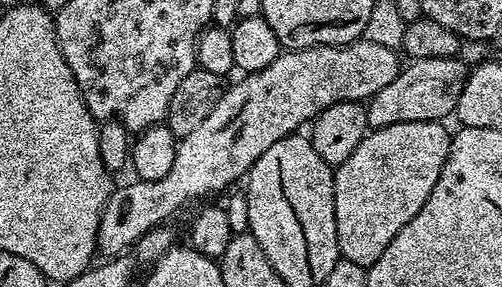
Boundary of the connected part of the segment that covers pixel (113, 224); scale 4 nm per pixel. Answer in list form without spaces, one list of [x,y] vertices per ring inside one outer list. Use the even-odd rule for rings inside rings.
[[[363,37],[353,39],[343,47],[305,47],[299,51],[286,49],[279,53],[272,65],[243,74],[239,83],[234,83],[231,87],[229,84],[223,90],[212,113],[208,113],[208,117],[204,117],[204,121],[200,121],[200,125],[192,129],[188,137],[178,140],[176,161],[172,161],[172,169],[168,169],[167,176],[160,181],[138,179],[134,183],[126,183],[123,187],[115,186],[111,190],[104,205],[104,213],[100,217],[98,251],[106,257],[117,257],[129,252],[140,237],[165,224],[169,215],[176,214],[178,207],[193,199],[202,199],[205,195],[233,188],[237,184],[234,182],[238,178],[239,182],[249,172],[250,166],[261,157],[264,149],[272,149],[276,141],[295,134],[302,126],[305,128],[324,109],[328,109],[328,105],[336,105],[340,101],[369,101],[398,75],[398,59],[400,60],[400,55],[395,48],[376,45],[376,41],[368,41]]]

